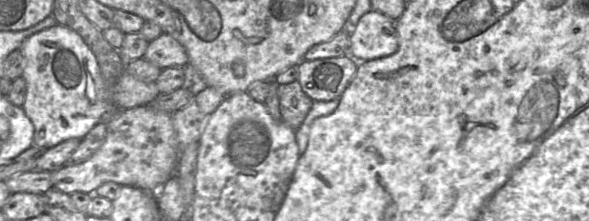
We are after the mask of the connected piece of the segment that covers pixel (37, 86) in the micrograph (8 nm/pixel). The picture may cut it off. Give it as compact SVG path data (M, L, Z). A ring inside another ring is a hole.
M60 24L28 37L20 50L26 60L22 73L26 83L26 95L22 108L34 127L33 145L43 149L52 148L71 139L82 140L111 109L130 109L150 105L160 95L155 82L145 83L125 71L114 86L109 86L101 75L95 55L82 37L74 30ZM89 79L94 84L95 100L89 100L86 96Z

